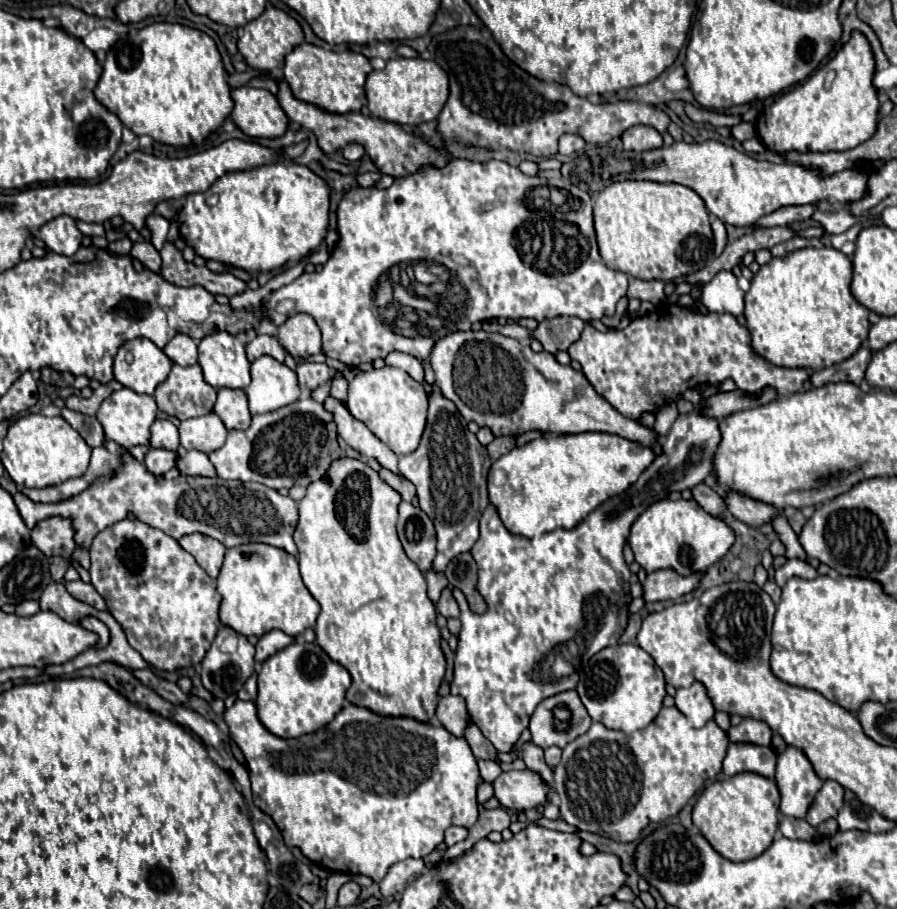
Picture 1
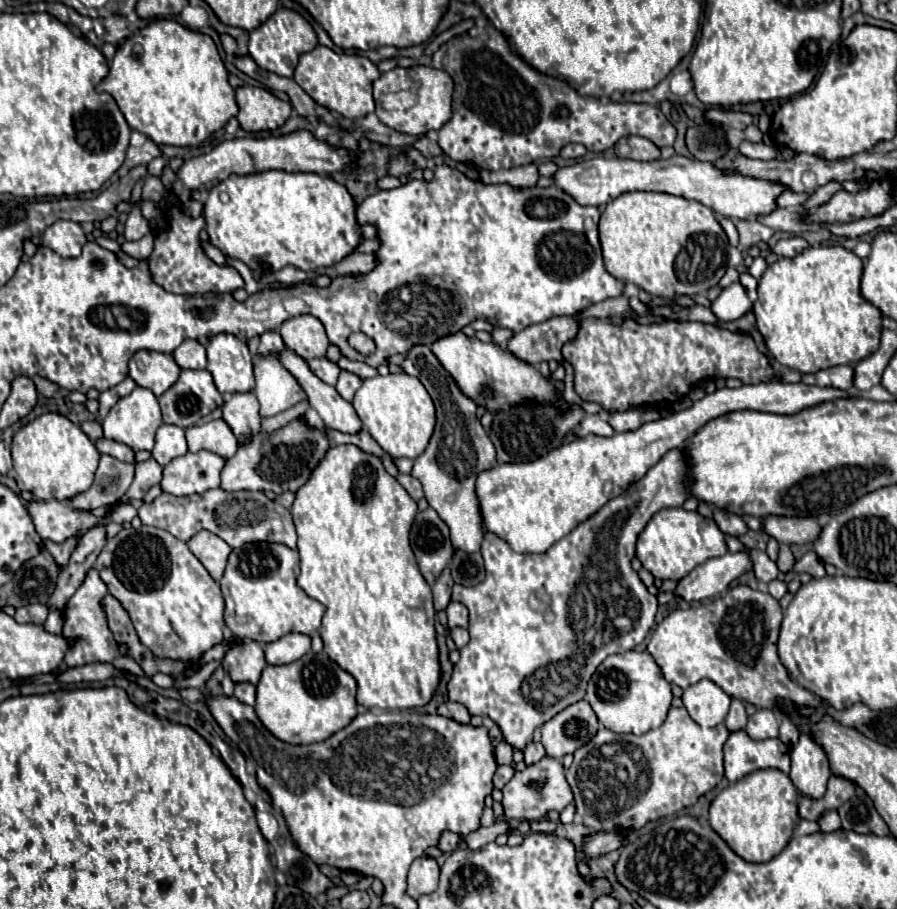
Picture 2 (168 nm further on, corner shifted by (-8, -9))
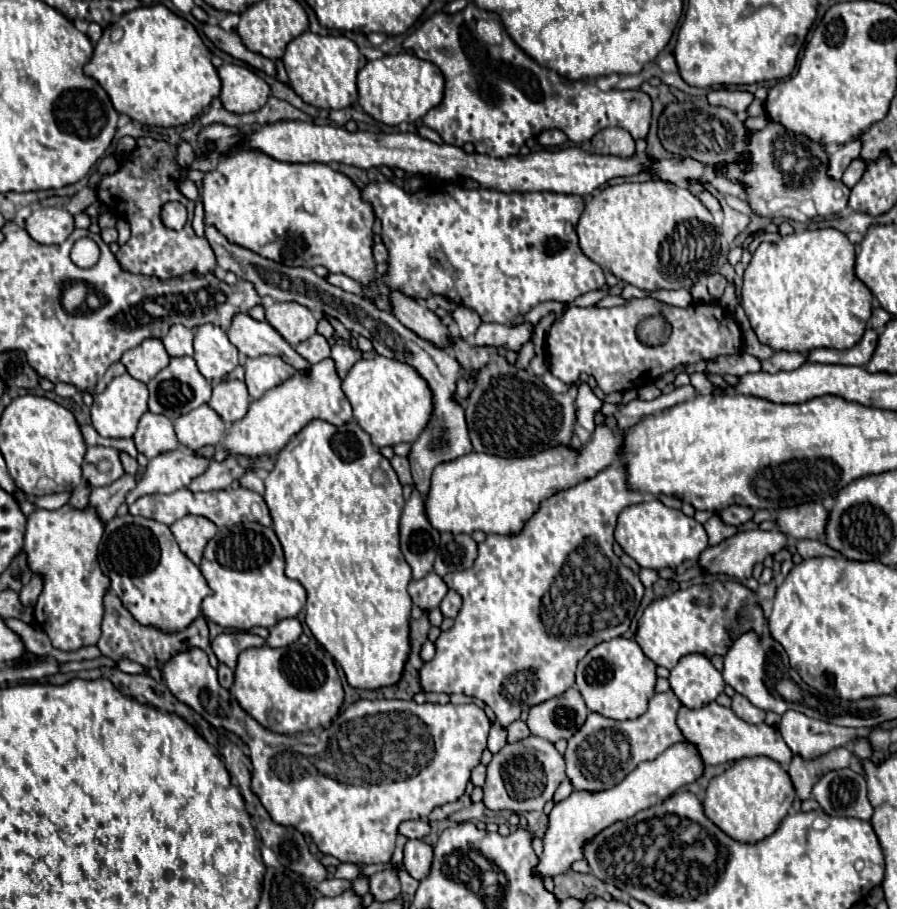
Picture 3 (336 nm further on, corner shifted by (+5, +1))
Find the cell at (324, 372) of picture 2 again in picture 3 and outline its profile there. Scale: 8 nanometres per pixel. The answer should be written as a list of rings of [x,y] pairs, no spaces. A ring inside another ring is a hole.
[[[313,334],[307,342],[301,342],[299,346],[295,346],[295,350],[309,362],[309,364],[317,364],[325,358],[329,358],[331,354],[331,346],[327,344],[327,340],[319,334]]]

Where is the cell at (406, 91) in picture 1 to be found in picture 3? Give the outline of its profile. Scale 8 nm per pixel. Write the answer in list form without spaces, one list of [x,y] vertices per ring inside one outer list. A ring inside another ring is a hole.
[[[387,54],[379,60],[373,60],[373,62],[367,62],[363,70],[359,70],[357,74],[357,89],[358,89],[358,102],[361,108],[373,116],[375,120],[379,122],[385,122],[389,126],[397,126],[401,122],[415,122],[419,118],[423,118],[431,108],[435,108],[441,98],[443,98],[443,74],[437,70],[435,72],[435,64],[427,62],[427,60],[421,60],[417,58],[415,54]]]

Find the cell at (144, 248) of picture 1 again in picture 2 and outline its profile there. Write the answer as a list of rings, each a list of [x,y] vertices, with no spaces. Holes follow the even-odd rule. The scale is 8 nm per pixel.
[[[152,234],[140,238],[140,240],[134,240],[134,242],[122,242],[120,248],[122,252],[130,254],[132,258],[138,258],[138,260],[146,260],[150,254],[152,254]]]

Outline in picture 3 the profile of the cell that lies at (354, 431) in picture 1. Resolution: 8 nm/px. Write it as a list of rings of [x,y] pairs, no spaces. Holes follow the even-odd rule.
[[[237,314],[227,336],[243,356],[255,358],[263,354],[273,354],[293,366],[295,372],[309,370],[309,362],[305,358],[299,358],[299,354],[269,322],[257,322],[249,314]]]

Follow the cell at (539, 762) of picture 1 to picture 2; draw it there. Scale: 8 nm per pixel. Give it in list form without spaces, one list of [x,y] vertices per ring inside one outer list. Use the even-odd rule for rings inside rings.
[[[530,742],[530,744],[526,744],[526,748],[522,750],[522,754],[524,754],[524,762],[526,762],[526,764],[534,764],[534,762],[538,762],[540,758],[546,756],[544,746],[542,746],[540,742]]]

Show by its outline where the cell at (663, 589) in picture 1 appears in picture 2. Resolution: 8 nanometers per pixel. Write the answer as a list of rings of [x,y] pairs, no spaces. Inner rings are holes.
[[[726,552],[716,560],[704,562],[700,568],[694,568],[686,578],[676,586],[676,594],[686,602],[700,602],[714,598],[728,590],[728,586],[746,572],[752,572],[754,564],[748,552]]]

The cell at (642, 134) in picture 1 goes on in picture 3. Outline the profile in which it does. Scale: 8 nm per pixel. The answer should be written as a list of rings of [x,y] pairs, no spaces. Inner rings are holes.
[[[605,128],[603,140],[605,140],[603,154],[619,154],[623,158],[635,154],[635,140],[623,128]]]

